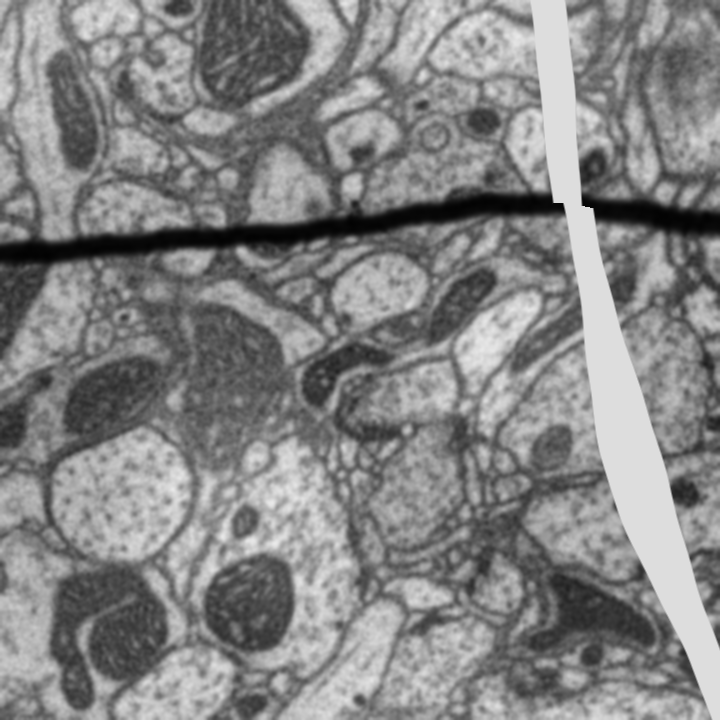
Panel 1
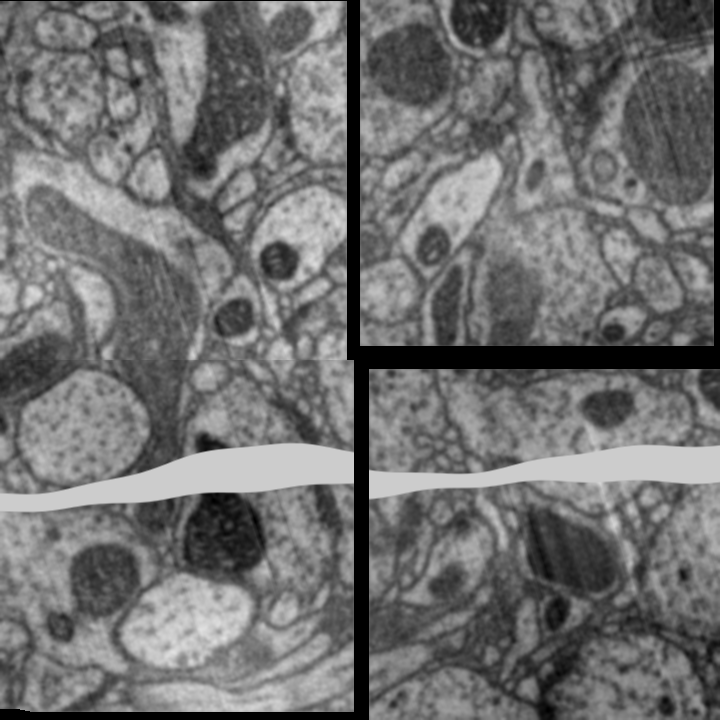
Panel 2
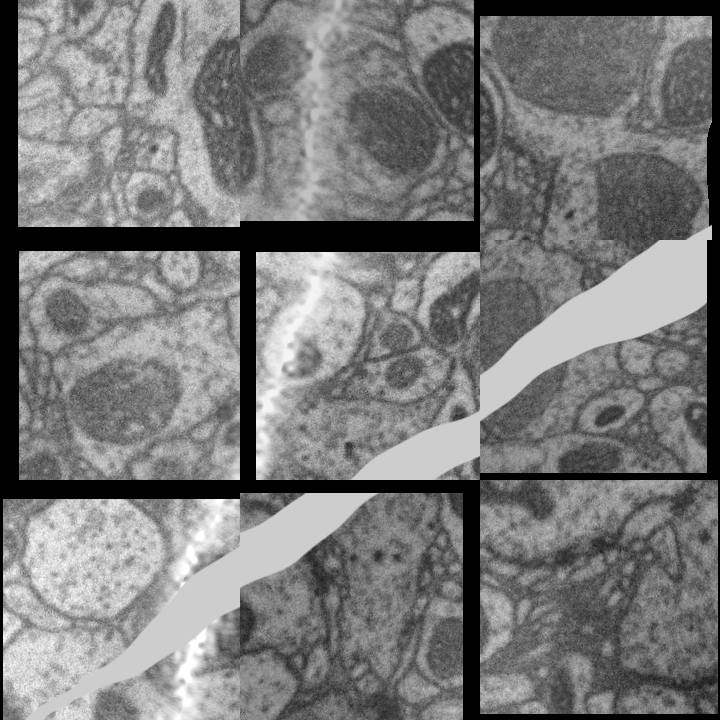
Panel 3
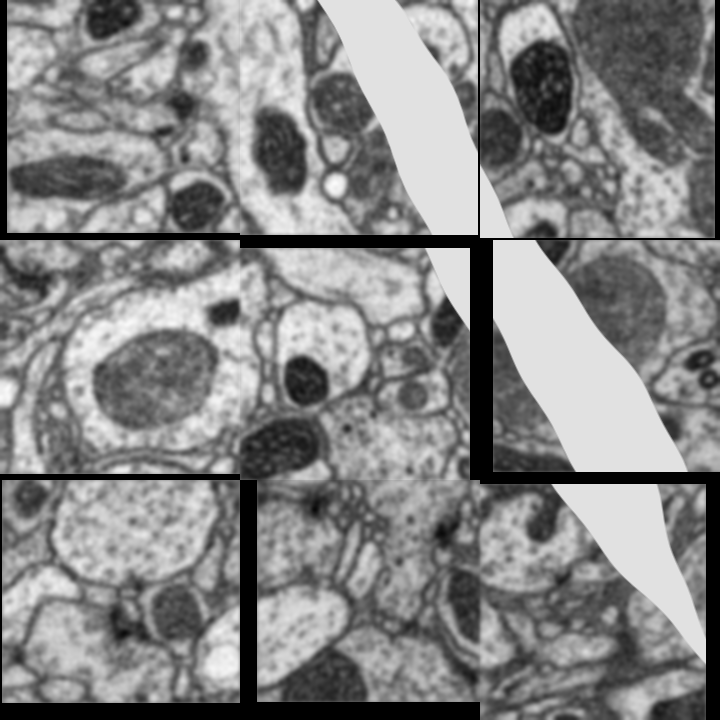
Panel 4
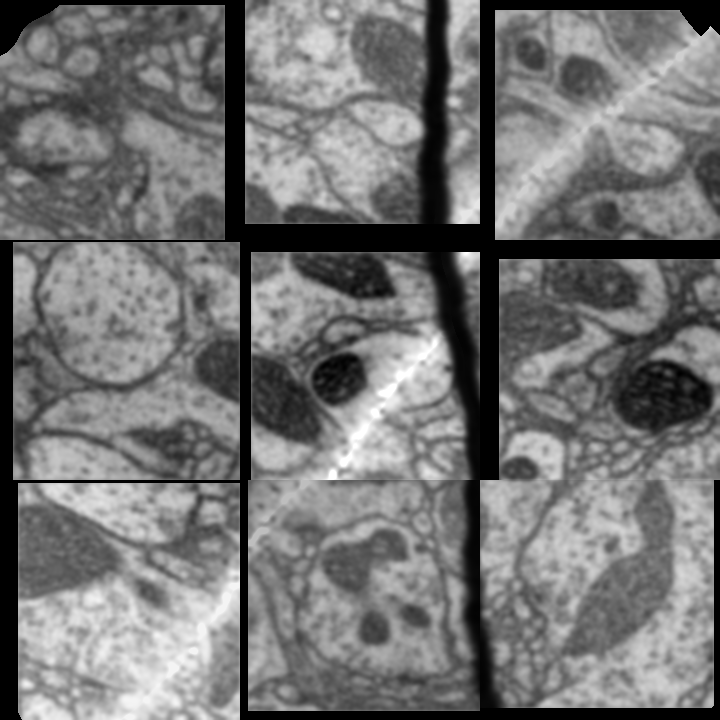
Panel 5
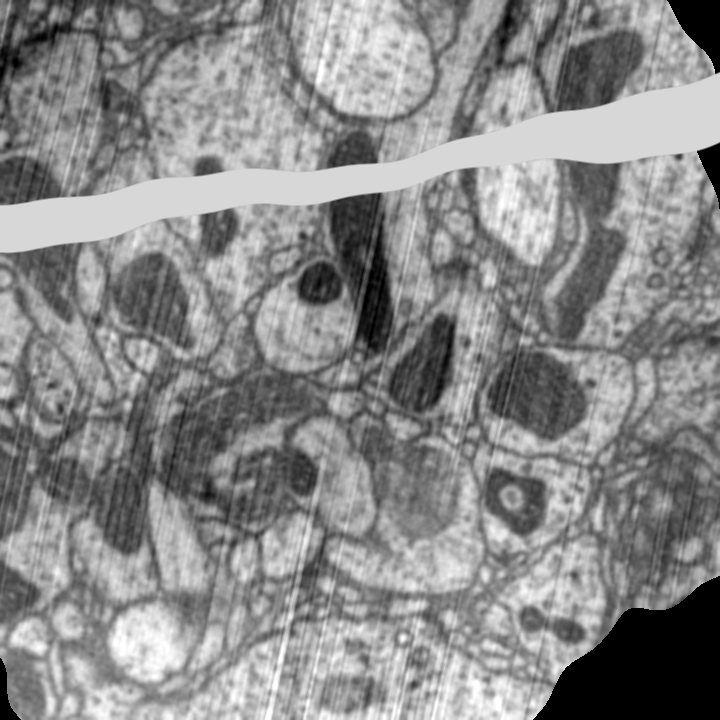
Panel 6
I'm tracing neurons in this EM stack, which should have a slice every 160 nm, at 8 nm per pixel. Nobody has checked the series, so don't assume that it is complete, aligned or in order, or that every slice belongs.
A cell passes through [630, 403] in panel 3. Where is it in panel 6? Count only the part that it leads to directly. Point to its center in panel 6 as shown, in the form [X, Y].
[528, 502]

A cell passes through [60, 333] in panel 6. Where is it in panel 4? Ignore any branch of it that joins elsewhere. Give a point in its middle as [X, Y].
[50, 177]

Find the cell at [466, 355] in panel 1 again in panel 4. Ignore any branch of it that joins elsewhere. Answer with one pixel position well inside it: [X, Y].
[531, 232]

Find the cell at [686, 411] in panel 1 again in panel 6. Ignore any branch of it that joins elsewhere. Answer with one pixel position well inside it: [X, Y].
[428, 541]

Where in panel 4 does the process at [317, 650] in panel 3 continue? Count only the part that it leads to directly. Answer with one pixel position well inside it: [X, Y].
[370, 562]

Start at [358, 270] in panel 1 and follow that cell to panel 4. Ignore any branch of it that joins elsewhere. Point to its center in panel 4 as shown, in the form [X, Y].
[323, 349]

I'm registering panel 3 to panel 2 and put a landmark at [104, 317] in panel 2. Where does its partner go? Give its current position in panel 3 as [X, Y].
[123, 413]

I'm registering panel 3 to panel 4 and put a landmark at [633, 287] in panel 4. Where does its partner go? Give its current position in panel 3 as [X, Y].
[519, 295]

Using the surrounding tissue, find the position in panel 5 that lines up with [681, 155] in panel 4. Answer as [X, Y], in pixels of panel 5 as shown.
[647, 524]

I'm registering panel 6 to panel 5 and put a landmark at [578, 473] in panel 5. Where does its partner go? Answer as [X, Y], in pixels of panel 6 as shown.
[296, 567]

